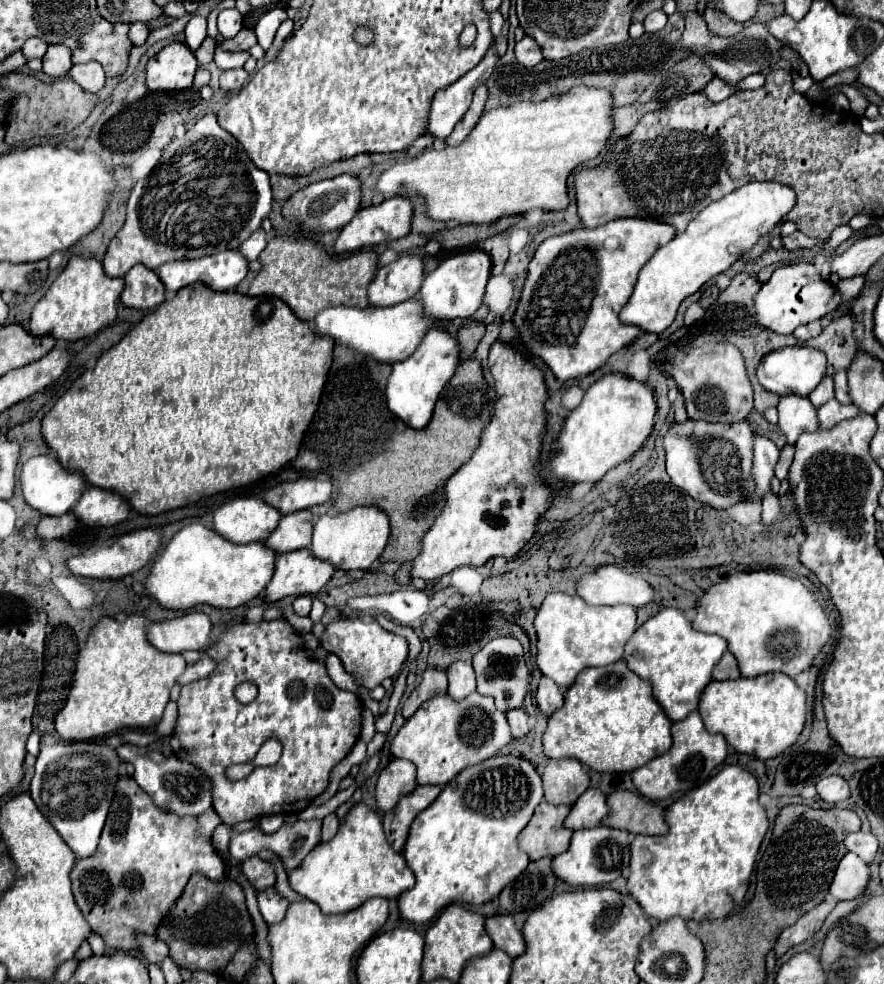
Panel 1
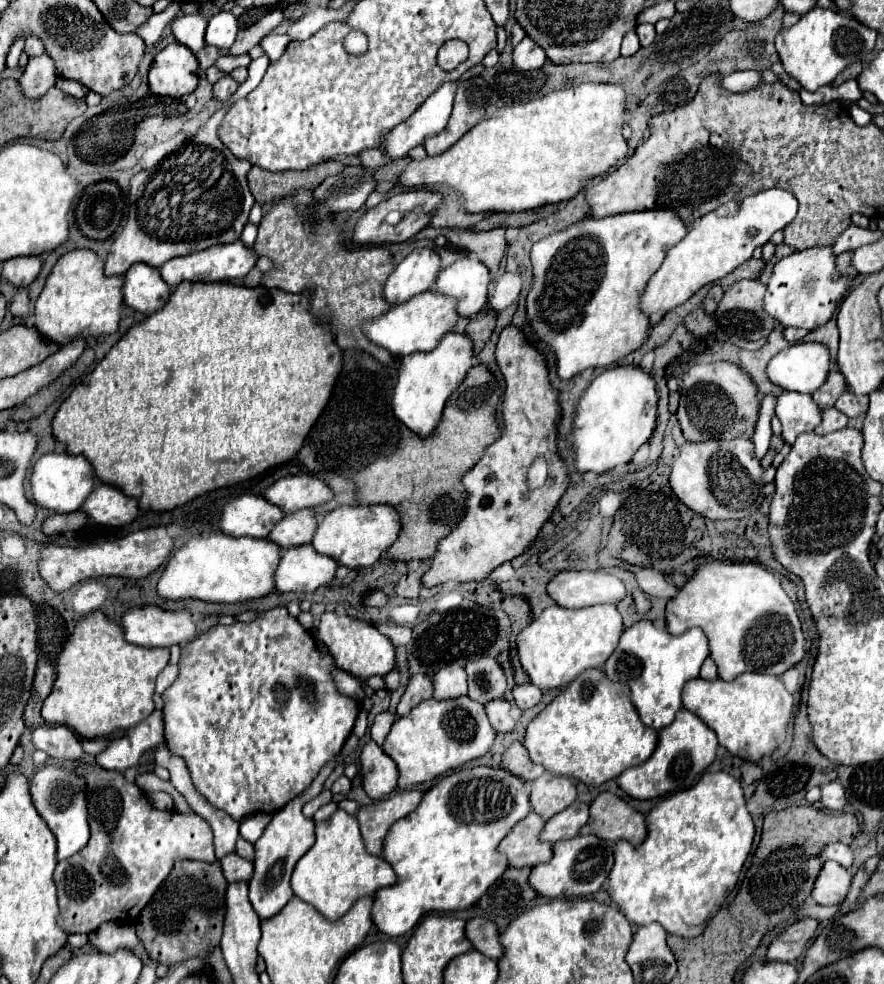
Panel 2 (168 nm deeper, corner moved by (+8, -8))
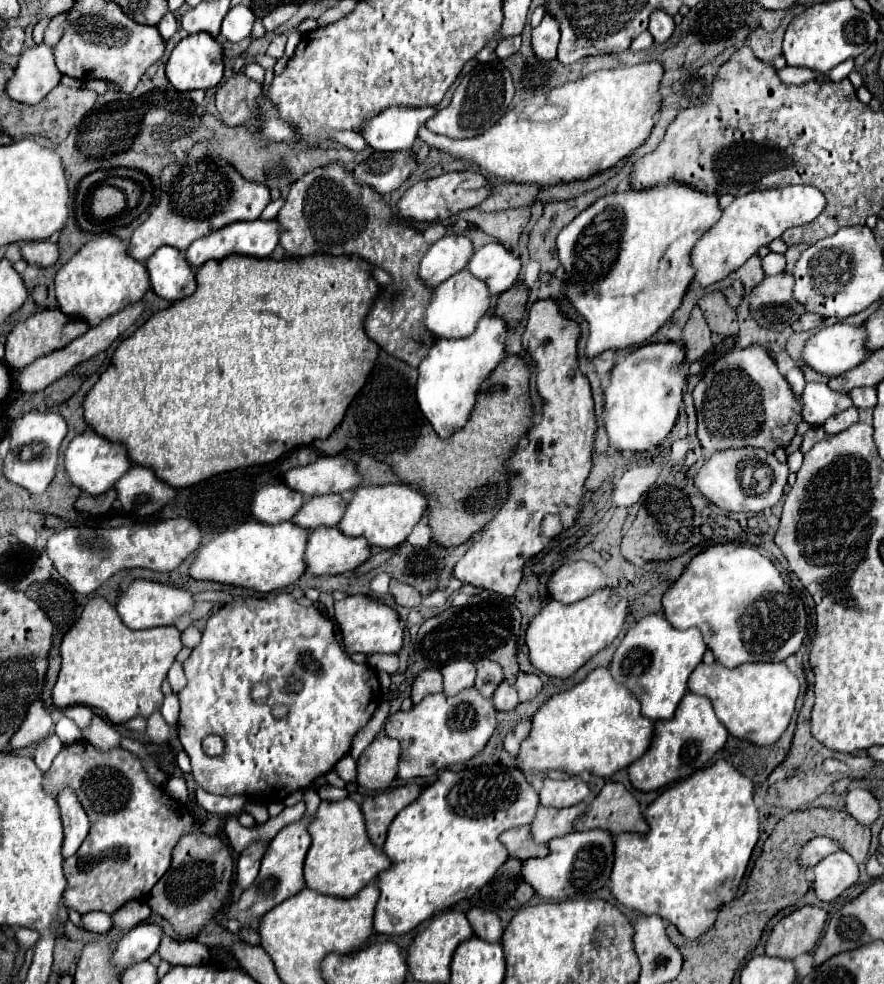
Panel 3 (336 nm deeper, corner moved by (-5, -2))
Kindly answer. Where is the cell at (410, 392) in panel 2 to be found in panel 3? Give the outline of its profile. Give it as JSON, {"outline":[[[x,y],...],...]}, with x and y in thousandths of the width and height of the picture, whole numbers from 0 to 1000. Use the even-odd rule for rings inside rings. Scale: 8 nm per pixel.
{"outline":[[[552,319],[541,327],[536,339],[518,346],[498,343],[484,356],[482,364],[473,372],[471,409],[498,445],[507,445],[511,439],[520,437],[527,431],[538,409],[541,392],[570,362],[570,348],[572,327],[568,327],[568,323],[559,323]]]}

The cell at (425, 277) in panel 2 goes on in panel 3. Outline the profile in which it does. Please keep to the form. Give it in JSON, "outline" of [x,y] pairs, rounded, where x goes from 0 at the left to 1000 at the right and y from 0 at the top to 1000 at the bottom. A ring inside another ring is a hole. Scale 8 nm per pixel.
{"outline":[[[523,238],[502,240],[493,244],[480,258],[473,272],[473,280],[482,291],[493,293],[498,287],[520,276],[532,264],[534,256],[536,256],[534,248],[527,240]]]}

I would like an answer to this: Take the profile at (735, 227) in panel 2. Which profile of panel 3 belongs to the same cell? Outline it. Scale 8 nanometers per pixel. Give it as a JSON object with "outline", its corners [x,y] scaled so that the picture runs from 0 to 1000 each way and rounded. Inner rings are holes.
{"outline":[[[889,189],[880,193],[848,195],[835,199],[824,211],[817,213],[814,224],[787,246],[781,256],[781,268],[785,272],[783,293],[799,293],[830,274],[835,274],[851,258],[862,250],[869,250],[876,242],[885,240],[896,230],[907,230],[919,226],[934,209],[934,201],[921,189]]]}

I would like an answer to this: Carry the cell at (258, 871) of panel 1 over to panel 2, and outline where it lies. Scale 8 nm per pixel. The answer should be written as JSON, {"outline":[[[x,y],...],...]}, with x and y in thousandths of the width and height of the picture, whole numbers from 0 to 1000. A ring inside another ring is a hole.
{"outline":[[[261,866],[259,870],[250,872],[250,882],[257,892],[257,896],[270,896],[282,894],[286,890],[286,876],[273,872],[268,866]]]}

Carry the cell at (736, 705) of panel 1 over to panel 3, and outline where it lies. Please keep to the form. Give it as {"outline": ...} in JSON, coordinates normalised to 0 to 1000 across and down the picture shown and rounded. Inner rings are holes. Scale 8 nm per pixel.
{"outline":[[[808,673],[805,677],[792,675],[790,681],[785,681],[778,701],[799,707],[805,713],[812,732],[828,748],[848,752],[855,758],[873,758],[889,744],[896,732],[905,693],[887,673],[846,673],[828,681]]]}

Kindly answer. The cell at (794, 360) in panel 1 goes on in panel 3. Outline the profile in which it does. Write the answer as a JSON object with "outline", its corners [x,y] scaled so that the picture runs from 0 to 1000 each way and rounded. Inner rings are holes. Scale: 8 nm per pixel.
{"outline":[[[959,329],[930,333],[907,354],[910,370],[937,384],[964,376],[980,362],[980,356],[975,356],[975,331]]]}

